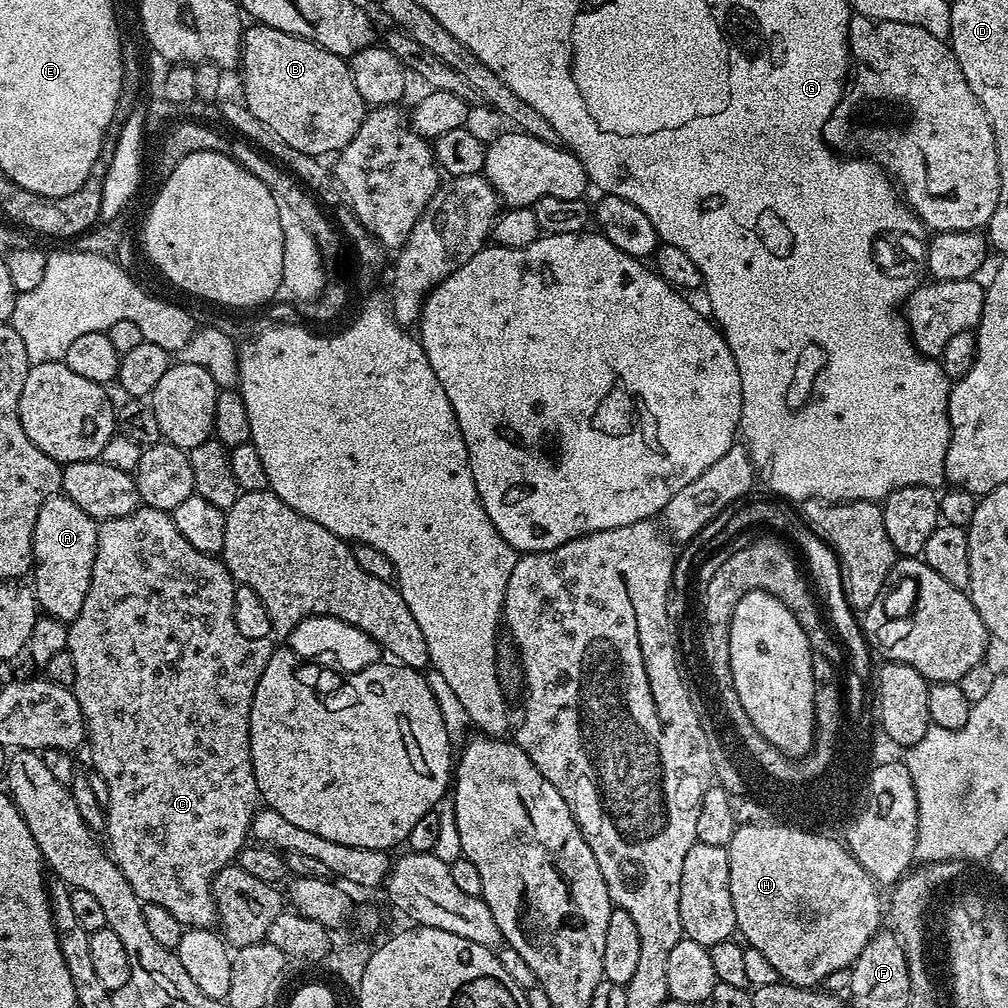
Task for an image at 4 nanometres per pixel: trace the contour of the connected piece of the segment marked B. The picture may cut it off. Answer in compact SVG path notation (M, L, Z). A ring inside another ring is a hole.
M253 23L243 29L243 48L240 54L239 71L244 71L244 96L242 102L286 146L294 146L304 154L324 158L327 152L339 154L358 134L358 126L362 126L366 115L366 105L362 94L358 94L358 86L354 86L352 69L349 61L338 54L330 54L330 50L322 50L314 42L306 38L298 38L286 34L282 30L274 30L265 24Z

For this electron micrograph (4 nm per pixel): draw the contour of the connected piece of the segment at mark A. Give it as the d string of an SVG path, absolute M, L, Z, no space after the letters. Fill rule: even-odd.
M57 494L42 502L42 510L38 510L38 522L34 522L34 567L30 572L30 580L36 583L36 603L45 617L65 622L78 618L78 610L82 610L82 602L86 602L86 594L90 590L97 527L97 521L92 520L86 510L74 506L74 502L70 502L66 495Z

